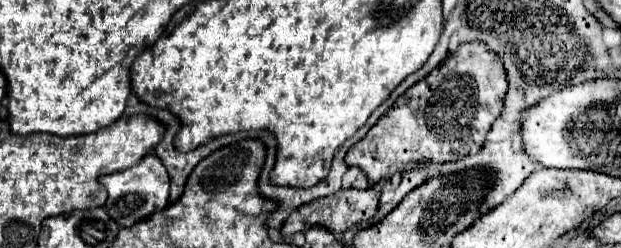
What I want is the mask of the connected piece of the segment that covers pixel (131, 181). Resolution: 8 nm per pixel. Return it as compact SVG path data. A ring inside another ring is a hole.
M149 154L145 156L137 166L121 170L121 172L113 172L113 174L105 174L99 178L99 182L107 188L109 198L105 202L105 212L121 226L127 228L135 222L139 222L141 218L151 216L153 212L159 212L163 208L167 208L169 204L169 174L161 162L161 158L157 154Z

